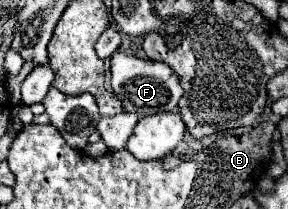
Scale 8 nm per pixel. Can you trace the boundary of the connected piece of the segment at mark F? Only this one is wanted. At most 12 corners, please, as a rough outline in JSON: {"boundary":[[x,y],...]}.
{"boundary":[[112,56],[112,90],[138,116],[174,112],[184,90],[164,62]]}

